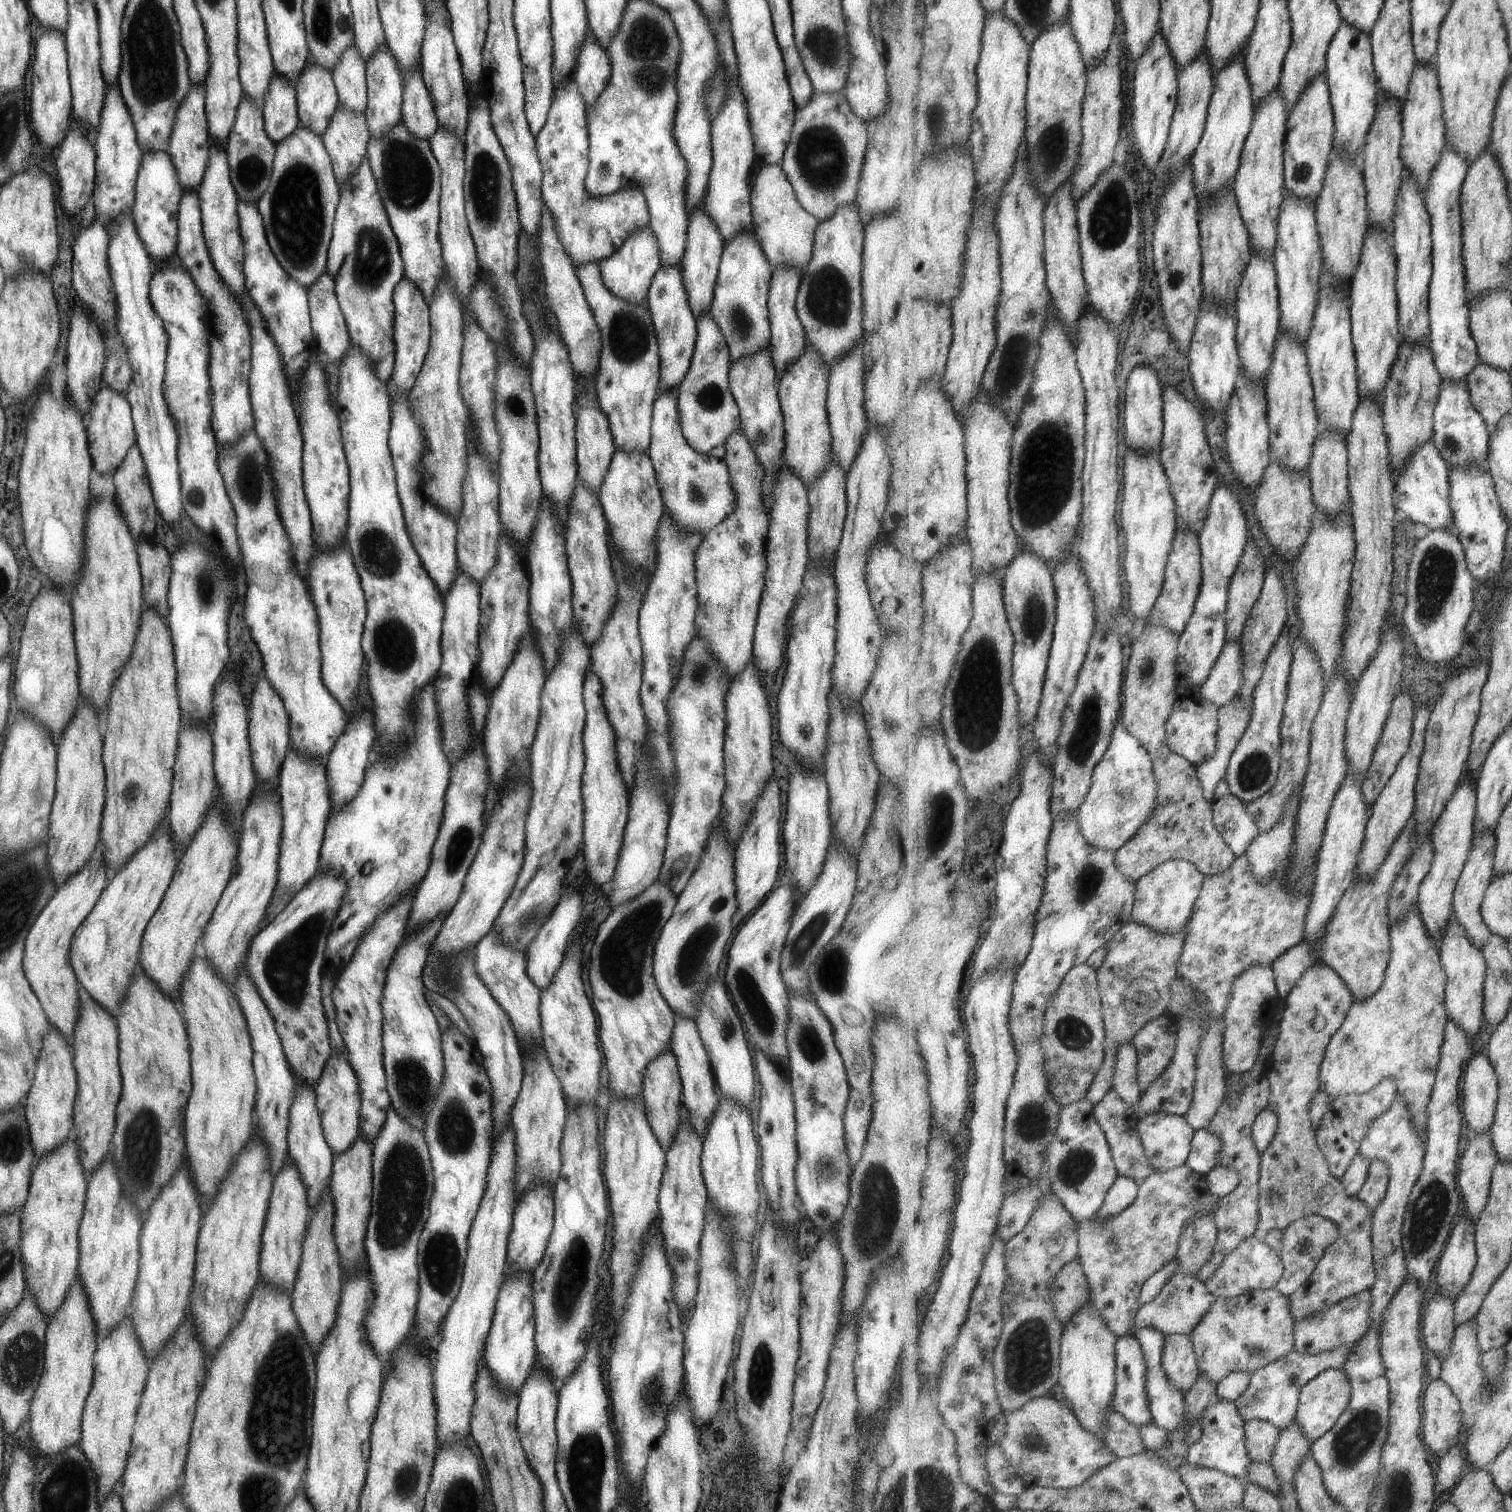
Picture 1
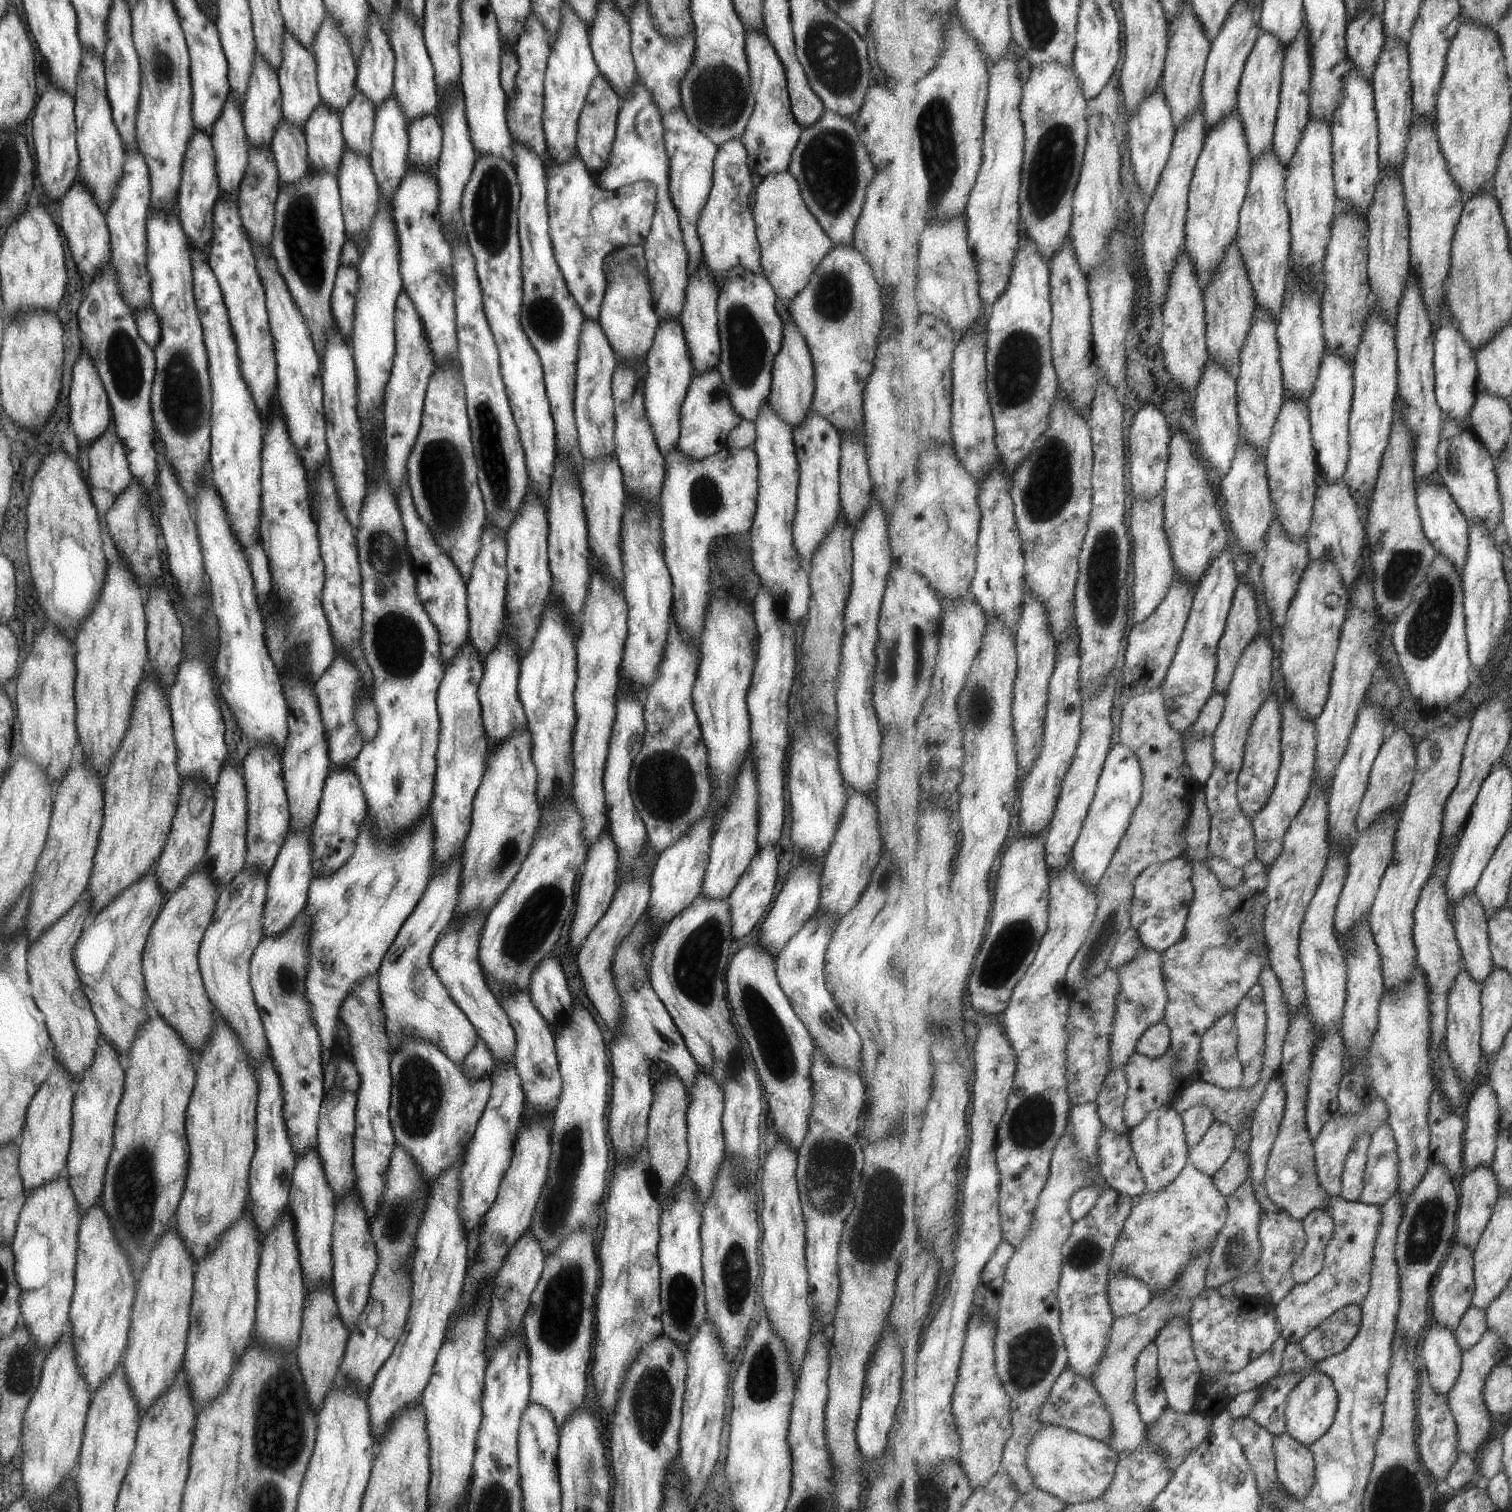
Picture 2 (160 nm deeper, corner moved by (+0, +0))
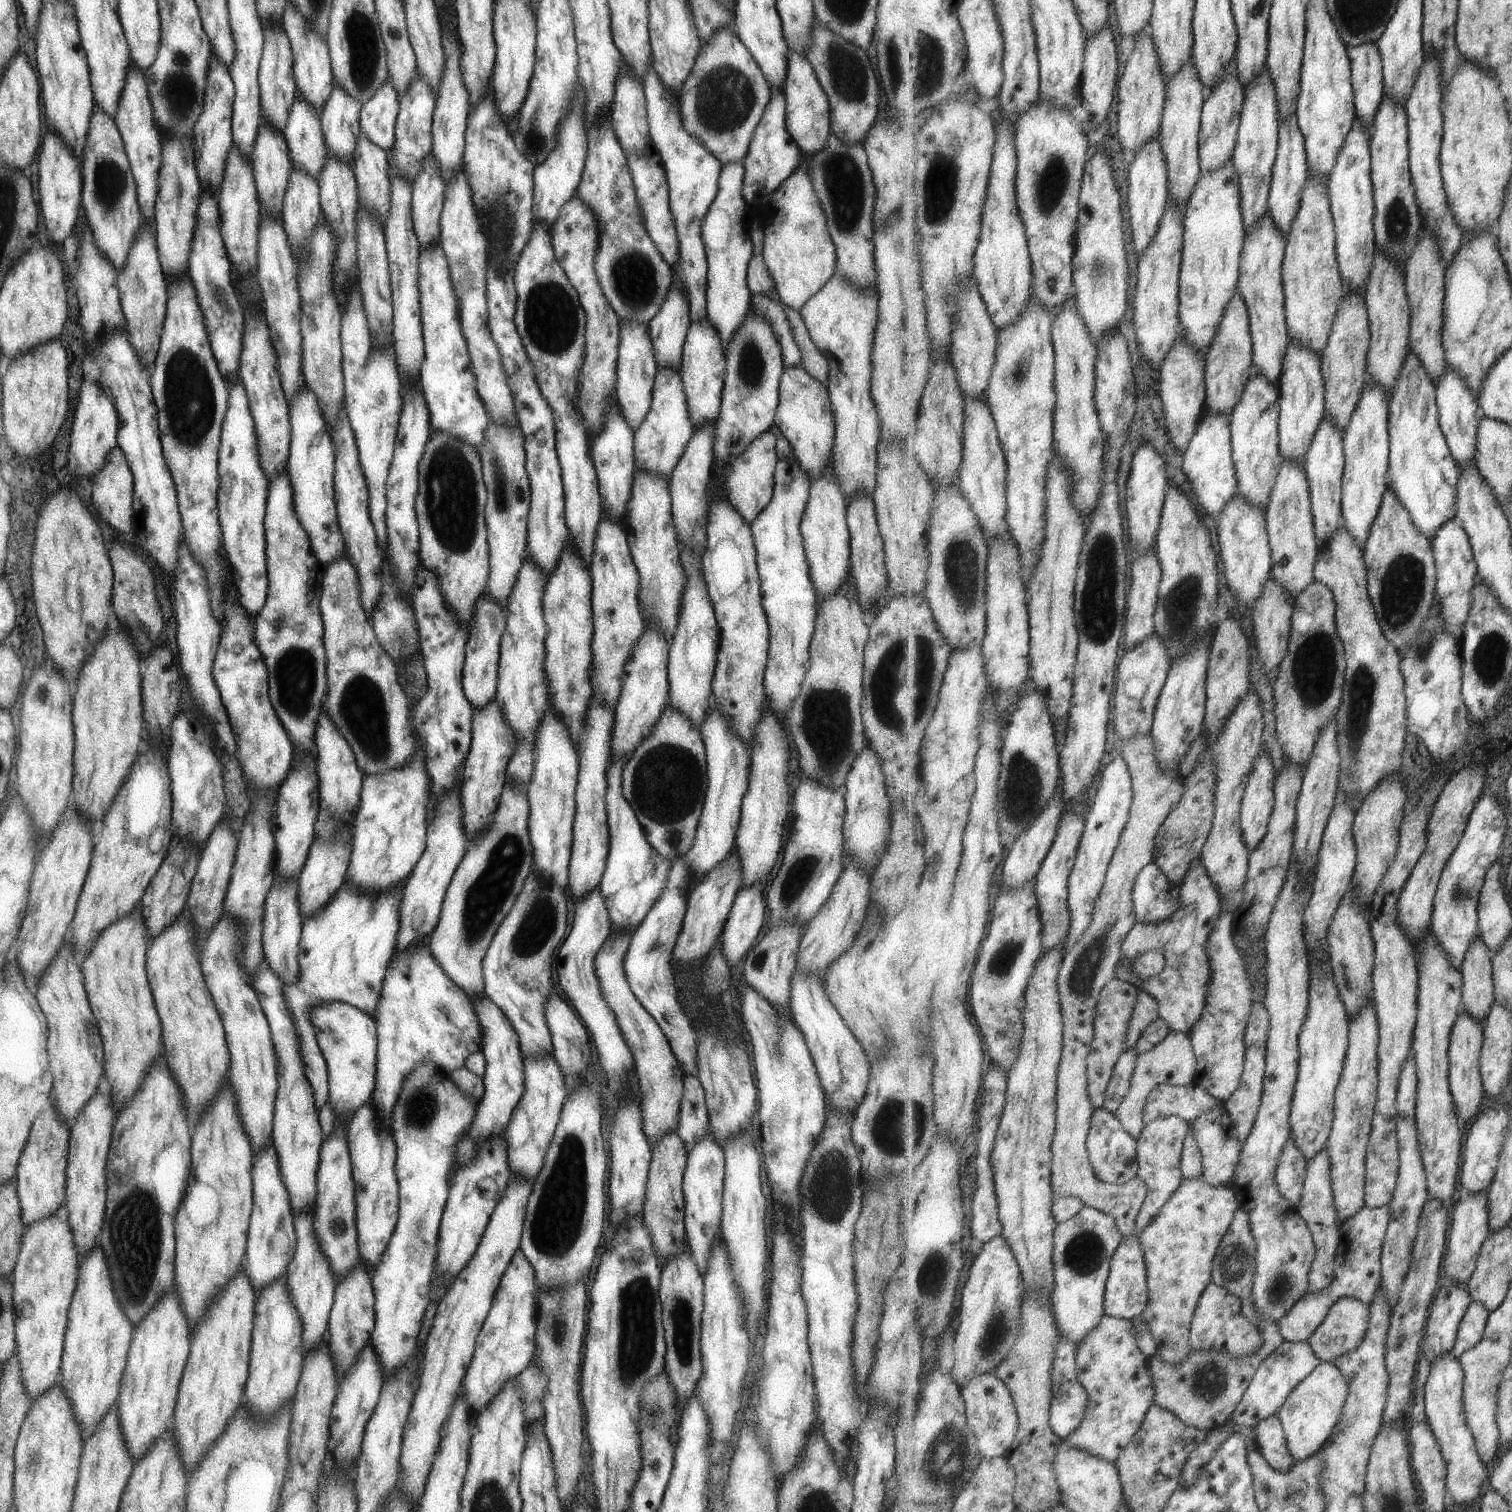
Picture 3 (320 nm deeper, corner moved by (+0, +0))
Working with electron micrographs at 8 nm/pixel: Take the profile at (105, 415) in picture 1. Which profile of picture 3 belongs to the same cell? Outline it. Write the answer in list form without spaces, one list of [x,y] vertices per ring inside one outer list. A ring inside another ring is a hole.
[[[119,447],[107,453],[106,465],[91,476],[90,484],[100,518],[125,536],[132,530],[132,474]]]

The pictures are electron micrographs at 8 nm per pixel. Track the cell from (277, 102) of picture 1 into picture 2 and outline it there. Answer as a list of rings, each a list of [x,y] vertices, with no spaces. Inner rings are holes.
[[[285,121],[278,122],[270,148],[281,185],[297,183],[308,174],[309,162],[304,134]]]

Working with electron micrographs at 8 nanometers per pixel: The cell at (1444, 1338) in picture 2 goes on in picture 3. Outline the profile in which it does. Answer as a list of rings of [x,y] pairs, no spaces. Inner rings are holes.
[[[1452,1352],[1433,1361],[1426,1384],[1426,1413],[1447,1463],[1448,1501],[1461,1508],[1472,1506],[1475,1504],[1475,1498],[1481,1494],[1489,1472],[1478,1453],[1475,1437],[1467,1422],[1464,1407],[1464,1370]]]

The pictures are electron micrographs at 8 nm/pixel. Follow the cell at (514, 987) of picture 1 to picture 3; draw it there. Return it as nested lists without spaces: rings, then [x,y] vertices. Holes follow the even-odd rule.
[[[551,1054],[532,1059],[523,1057],[524,1091],[519,1097],[502,1138],[506,1144],[507,1164],[510,1176],[534,1181],[551,1142],[560,1108],[566,1099],[566,1088],[556,1060]]]

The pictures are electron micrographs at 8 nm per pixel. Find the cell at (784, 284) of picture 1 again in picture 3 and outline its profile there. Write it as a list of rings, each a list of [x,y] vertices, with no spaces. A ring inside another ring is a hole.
[[[783,367],[778,384],[774,425],[791,447],[799,468],[809,482],[826,472],[834,437],[834,418],[825,385],[809,376],[803,367]]]

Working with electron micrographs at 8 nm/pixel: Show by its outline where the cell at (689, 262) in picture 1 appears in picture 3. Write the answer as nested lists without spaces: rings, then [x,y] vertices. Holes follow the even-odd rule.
[[[706,318],[690,323],[683,341],[681,358],[677,370],[682,382],[688,417],[692,422],[693,430],[693,427],[701,426],[704,422],[713,421],[720,411],[725,366],[724,346]]]

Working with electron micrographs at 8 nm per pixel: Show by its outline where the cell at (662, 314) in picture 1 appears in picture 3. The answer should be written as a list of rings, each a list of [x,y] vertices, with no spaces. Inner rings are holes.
[[[656,369],[652,399],[643,422],[633,431],[634,466],[668,480],[692,435],[682,382],[677,369]]]

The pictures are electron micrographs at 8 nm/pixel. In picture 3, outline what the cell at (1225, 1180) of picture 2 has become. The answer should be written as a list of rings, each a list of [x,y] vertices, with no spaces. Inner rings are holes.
[[[1256,998],[1253,1012],[1250,1016],[1246,1028],[1246,1064],[1243,1073],[1242,1085],[1235,1090],[1234,1096],[1226,1103],[1225,1108],[1230,1112],[1235,1126],[1238,1128],[1238,1135],[1242,1142],[1242,1148],[1245,1141],[1250,1137],[1254,1129],[1255,1121],[1258,1120],[1258,1112],[1262,1108],[1262,1096],[1264,1093],[1264,1082],[1266,1080],[1266,1052],[1268,1047],[1268,1036],[1270,1033],[1270,1014],[1263,1004],[1262,999]]]

